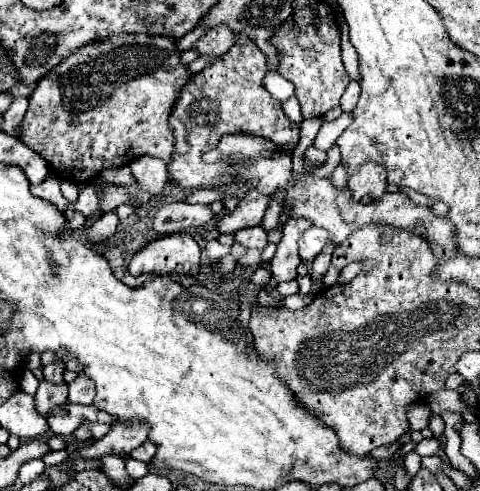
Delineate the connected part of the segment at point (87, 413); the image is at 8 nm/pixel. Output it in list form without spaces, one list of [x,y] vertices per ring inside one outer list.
[[[69,404],[55,408],[55,412],[47,414],[49,430],[55,436],[71,436],[83,422],[105,422],[113,424],[113,416],[107,412],[97,410],[95,406],[83,406],[83,404]]]

